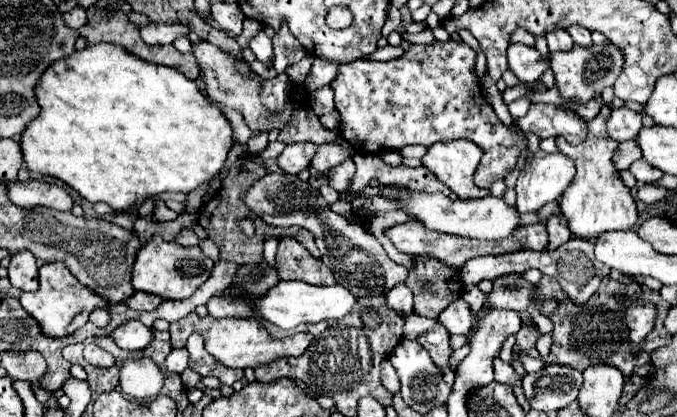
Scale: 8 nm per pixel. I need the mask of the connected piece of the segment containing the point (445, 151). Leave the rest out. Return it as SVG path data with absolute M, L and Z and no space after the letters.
M447 140L427 148L427 154L421 158L421 162L443 184L447 184L451 192L467 200L491 194L491 190L481 190L473 182L481 156L481 148L471 140Z

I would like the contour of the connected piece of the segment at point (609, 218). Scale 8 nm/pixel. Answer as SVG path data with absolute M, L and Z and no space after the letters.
M601 106L599 114L587 122L589 132L581 144L571 146L561 136L555 140L559 152L569 156L577 168L573 186L563 194L559 202L563 216L569 222L569 230L577 238L597 238L607 230L629 230L637 222L637 208L631 190L619 180L619 170L611 162L611 156L619 144L611 140L605 130L609 112L611 112L609 106Z

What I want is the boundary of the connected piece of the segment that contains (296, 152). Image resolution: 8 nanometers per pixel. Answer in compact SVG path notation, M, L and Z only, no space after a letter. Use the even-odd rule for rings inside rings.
M305 142L305 144L287 144L285 150L277 158L277 166L283 172L299 174L303 168L309 166L315 150L317 150L317 146L311 144L311 142Z

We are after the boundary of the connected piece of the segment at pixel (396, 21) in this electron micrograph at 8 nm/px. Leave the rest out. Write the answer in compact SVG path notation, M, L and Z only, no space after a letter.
M389 6L389 8L387 8L387 20L385 20L385 24L383 24L381 34L387 38L387 36L389 36L393 30L397 30L397 28L399 28L399 24L401 24L399 10L397 10L395 6Z

